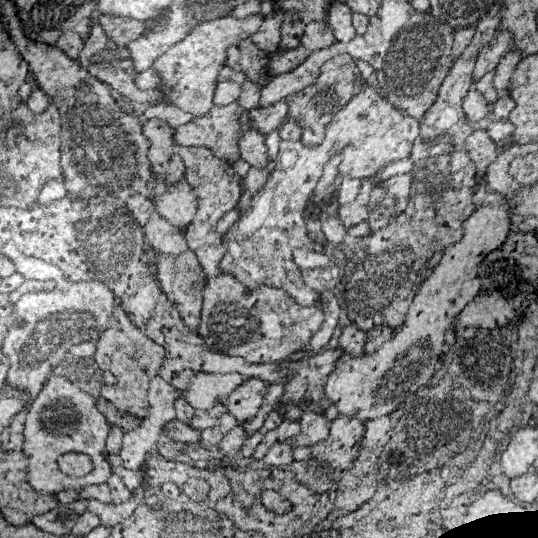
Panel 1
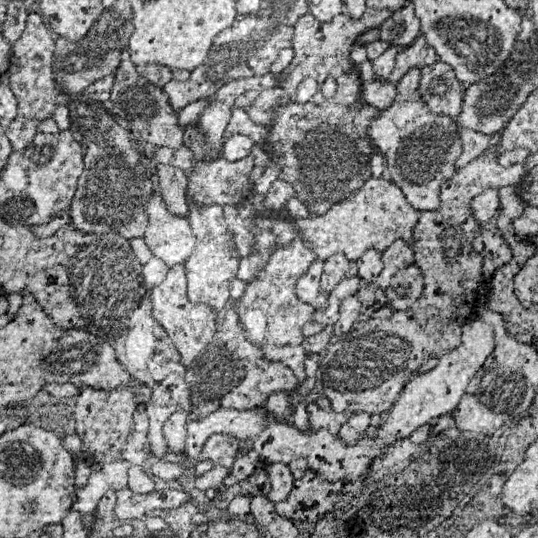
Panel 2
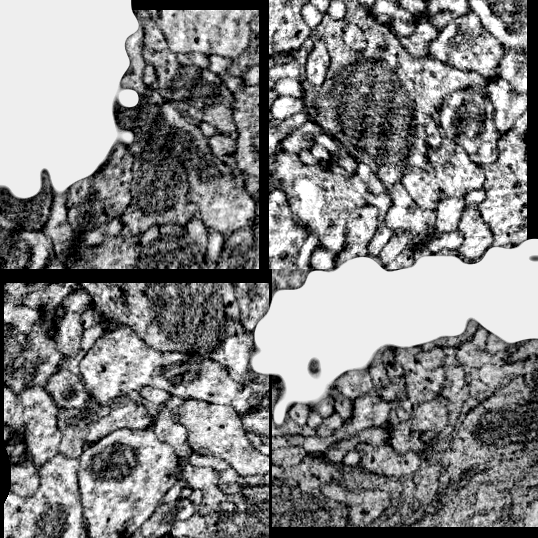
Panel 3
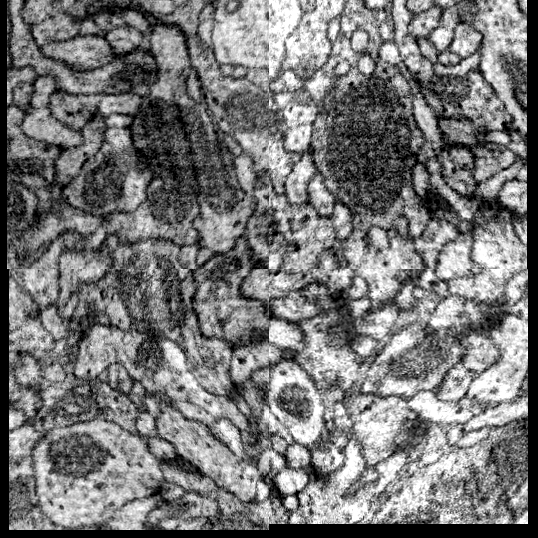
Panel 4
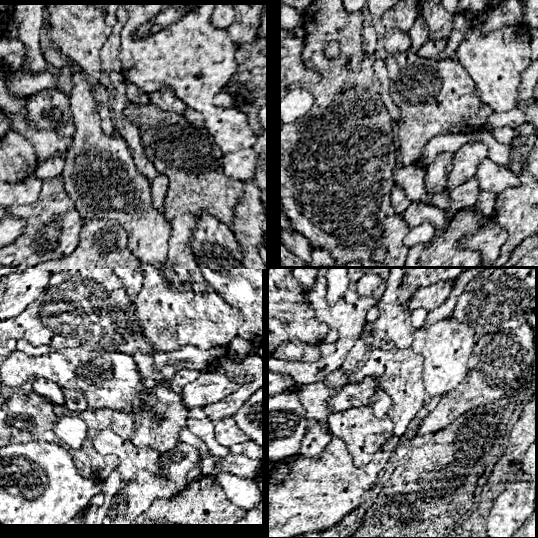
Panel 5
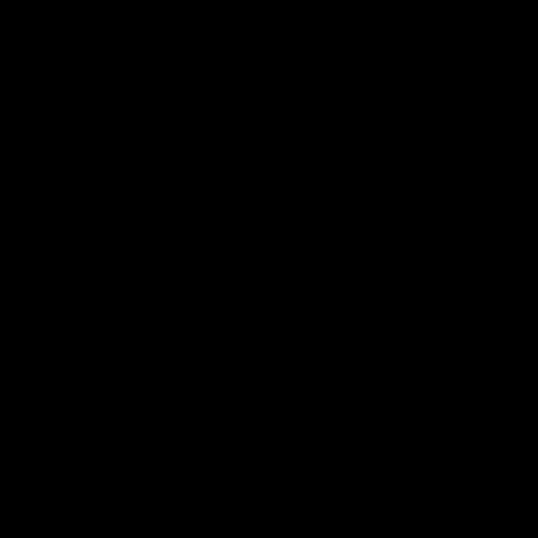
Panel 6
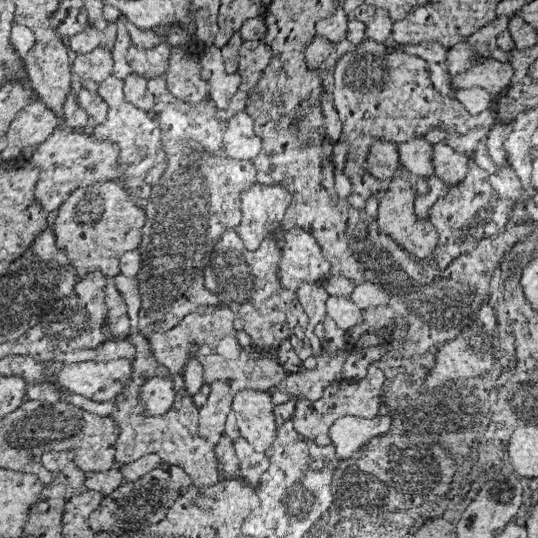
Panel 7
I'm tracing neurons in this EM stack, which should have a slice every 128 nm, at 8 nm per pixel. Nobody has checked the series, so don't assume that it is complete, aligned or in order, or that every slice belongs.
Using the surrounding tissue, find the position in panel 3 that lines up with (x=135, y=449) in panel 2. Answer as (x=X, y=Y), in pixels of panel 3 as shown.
(x=241, y=437)

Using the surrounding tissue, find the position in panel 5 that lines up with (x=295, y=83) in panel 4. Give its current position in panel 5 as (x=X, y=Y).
(x=228, y=110)

